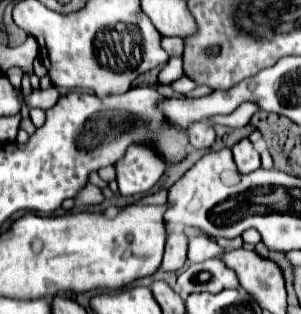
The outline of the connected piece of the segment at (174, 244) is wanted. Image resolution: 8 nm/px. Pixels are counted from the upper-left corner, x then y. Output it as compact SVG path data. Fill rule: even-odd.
M169 228L161 270L177 272L185 264L185 260L187 260L187 236L183 232L179 232L179 230Z

